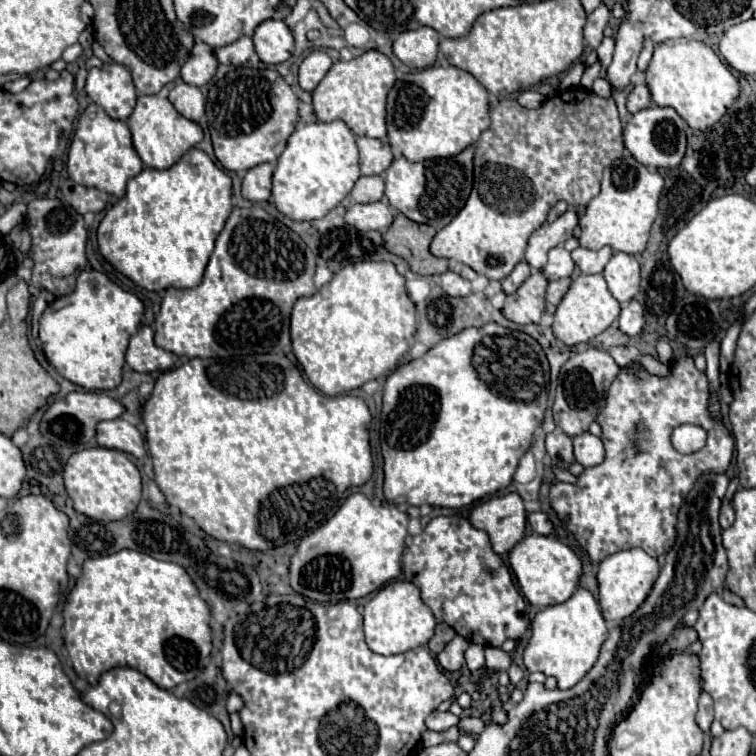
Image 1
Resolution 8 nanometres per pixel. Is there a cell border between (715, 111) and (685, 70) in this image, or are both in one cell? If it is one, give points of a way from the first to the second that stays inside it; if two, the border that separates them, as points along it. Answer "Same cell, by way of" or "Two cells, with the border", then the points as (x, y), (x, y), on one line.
Same cell, by way of (708, 110)

